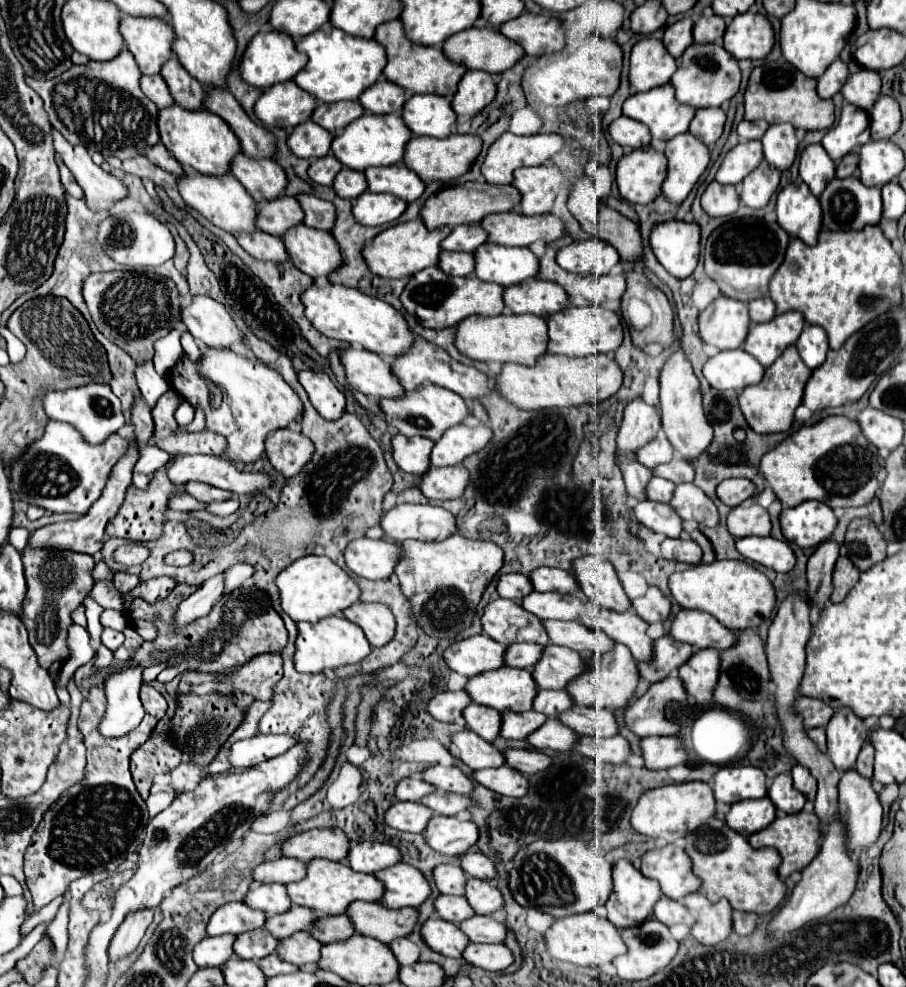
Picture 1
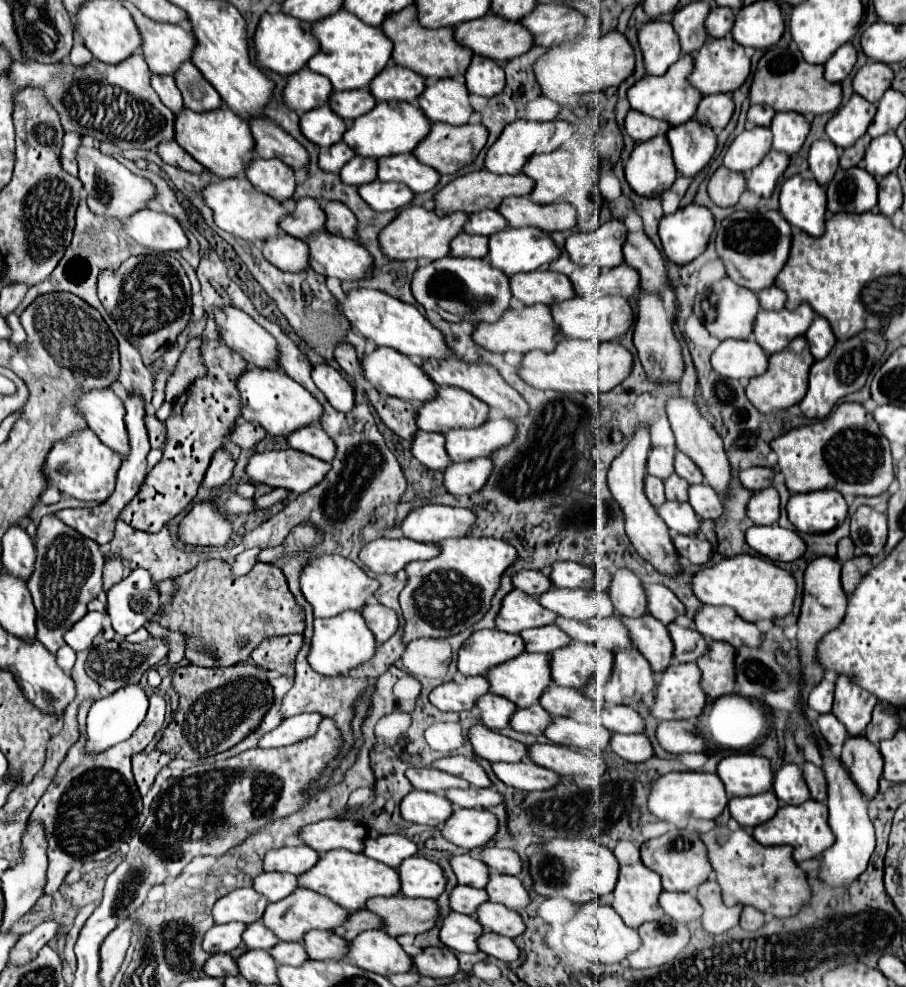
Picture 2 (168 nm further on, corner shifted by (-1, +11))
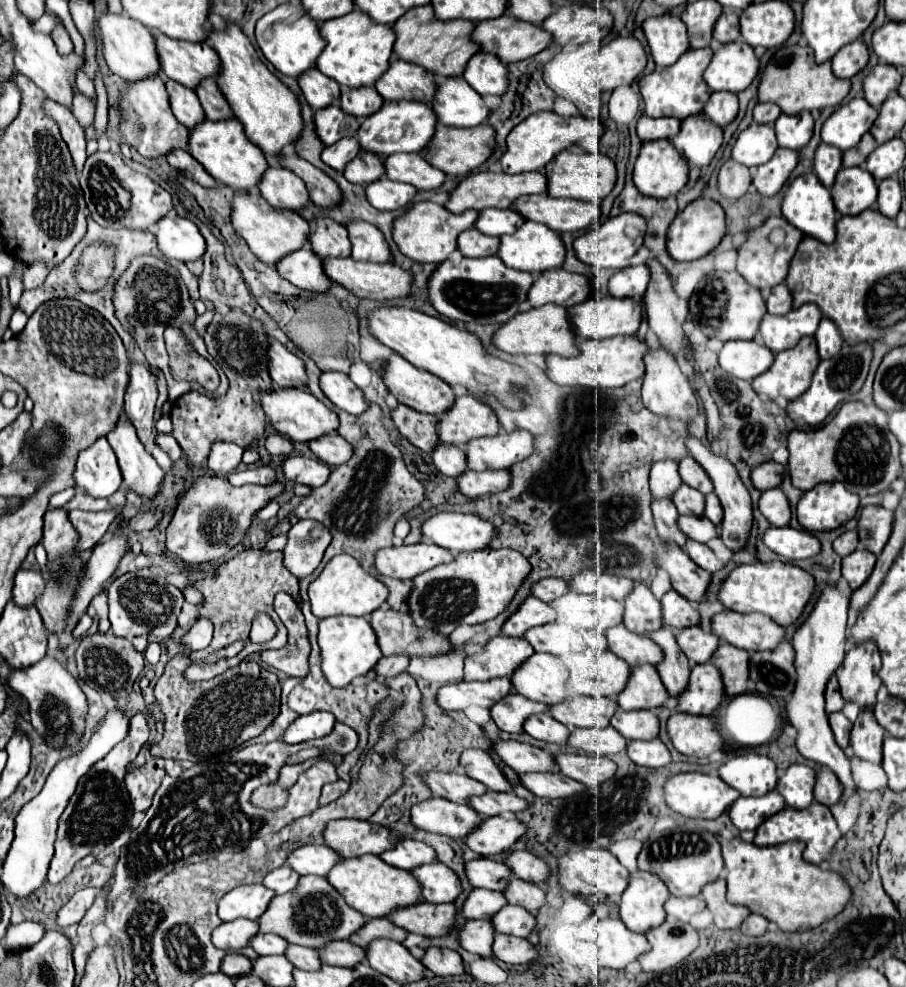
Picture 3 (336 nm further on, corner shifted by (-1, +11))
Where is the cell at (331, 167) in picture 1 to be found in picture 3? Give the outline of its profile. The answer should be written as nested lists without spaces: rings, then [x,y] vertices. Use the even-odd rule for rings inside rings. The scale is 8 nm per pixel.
[[[342,138],[342,140],[338,140],[336,144],[324,148],[322,160],[324,160],[330,168],[342,172],[344,166],[346,166],[352,158],[356,158],[360,150],[362,150],[362,148],[360,148],[358,138]]]

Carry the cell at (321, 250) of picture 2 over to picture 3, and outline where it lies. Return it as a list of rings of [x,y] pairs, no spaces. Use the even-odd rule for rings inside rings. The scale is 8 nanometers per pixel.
[[[330,258],[324,260],[324,270],[332,282],[342,284],[358,298],[372,298],[378,302],[406,298],[410,296],[410,290],[414,286],[414,276],[396,264],[372,264],[372,262],[358,262],[354,258]]]

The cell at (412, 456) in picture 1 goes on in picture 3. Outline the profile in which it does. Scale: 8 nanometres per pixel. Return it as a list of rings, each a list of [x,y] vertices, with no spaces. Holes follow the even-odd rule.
[[[438,444],[432,452],[432,460],[436,464],[436,468],[452,478],[458,478],[464,470],[466,470],[466,458],[464,458],[464,450],[454,446],[454,444]]]

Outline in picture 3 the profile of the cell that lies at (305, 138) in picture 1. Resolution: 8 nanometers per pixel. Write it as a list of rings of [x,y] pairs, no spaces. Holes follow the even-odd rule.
[[[328,106],[322,110],[316,110],[314,114],[314,124],[320,140],[326,146],[332,146],[344,136],[354,136],[356,130],[360,128],[360,122],[352,118],[350,114],[344,114],[338,106]]]

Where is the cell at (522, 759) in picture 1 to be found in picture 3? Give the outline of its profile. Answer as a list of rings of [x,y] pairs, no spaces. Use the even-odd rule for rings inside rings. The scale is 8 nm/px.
[[[558,754],[556,766],[564,776],[584,782],[590,788],[604,784],[608,778],[612,778],[616,774],[616,764],[604,756]]]

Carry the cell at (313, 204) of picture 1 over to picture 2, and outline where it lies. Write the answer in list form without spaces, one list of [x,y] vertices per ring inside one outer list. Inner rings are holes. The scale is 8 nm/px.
[[[322,202],[326,214],[326,230],[356,240],[356,216],[342,202]]]

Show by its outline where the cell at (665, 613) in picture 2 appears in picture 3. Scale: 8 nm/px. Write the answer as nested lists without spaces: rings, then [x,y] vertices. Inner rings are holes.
[[[670,590],[668,594],[662,596],[660,600],[662,604],[662,616],[664,622],[672,628],[688,628],[700,622],[700,612],[696,608],[696,604],[688,602],[684,596],[676,594],[676,590]]]

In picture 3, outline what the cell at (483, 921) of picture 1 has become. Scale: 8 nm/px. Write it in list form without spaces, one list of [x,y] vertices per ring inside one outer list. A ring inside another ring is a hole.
[[[508,904],[498,914],[492,916],[492,924],[494,924],[494,930],[500,934],[528,938],[536,926],[536,918],[528,910]]]

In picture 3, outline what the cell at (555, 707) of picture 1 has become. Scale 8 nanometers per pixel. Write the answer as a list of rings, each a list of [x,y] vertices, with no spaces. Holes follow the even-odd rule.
[[[570,698],[550,706],[550,714],[568,728],[606,728],[612,714],[618,710],[614,698]]]

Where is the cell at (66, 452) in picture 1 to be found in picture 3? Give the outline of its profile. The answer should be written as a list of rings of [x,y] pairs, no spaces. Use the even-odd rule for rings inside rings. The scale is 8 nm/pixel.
[[[98,438],[90,448],[78,454],[74,480],[78,488],[84,488],[94,498],[108,498],[120,488],[120,468],[106,438]]]

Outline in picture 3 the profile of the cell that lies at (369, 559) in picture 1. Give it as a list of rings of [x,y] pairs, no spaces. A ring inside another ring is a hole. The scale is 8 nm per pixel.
[[[418,542],[412,546],[400,548],[384,548],[376,552],[376,568],[380,574],[398,578],[398,580],[412,580],[416,574],[424,570],[432,570],[444,562],[452,562],[454,554],[446,548],[436,544]]]

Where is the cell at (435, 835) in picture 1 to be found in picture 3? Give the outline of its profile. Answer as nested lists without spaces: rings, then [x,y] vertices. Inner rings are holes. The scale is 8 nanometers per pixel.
[[[492,816],[486,818],[472,834],[468,834],[464,842],[482,856],[496,856],[502,852],[510,852],[512,846],[526,832],[528,832],[526,824],[522,824],[516,818]]]

